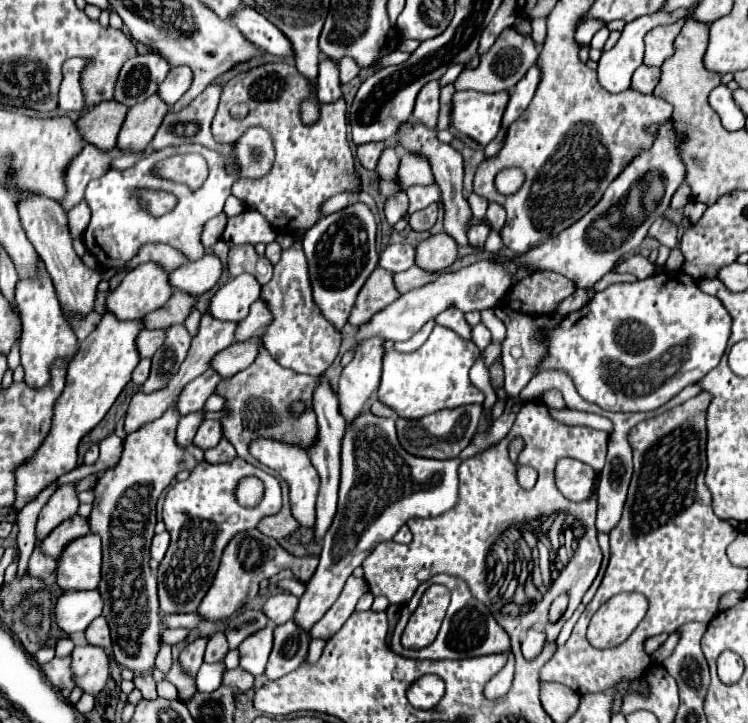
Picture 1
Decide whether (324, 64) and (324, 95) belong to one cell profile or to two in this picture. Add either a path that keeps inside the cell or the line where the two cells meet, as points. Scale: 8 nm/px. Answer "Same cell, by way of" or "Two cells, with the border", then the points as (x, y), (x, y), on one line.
Same cell, by way of (324, 80)

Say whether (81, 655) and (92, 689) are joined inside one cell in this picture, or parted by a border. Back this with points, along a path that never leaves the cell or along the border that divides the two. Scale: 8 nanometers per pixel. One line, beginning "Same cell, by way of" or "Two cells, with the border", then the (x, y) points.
Same cell, by way of (86, 659), (91, 671)

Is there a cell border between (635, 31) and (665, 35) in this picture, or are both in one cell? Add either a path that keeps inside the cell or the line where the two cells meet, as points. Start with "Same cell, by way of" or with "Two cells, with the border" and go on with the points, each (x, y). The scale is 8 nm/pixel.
Two cells, with the border (643, 64), (645, 35), (656, 26), (673, 24), (676, 20), (680, 20), (682, 17), (685, 18)

